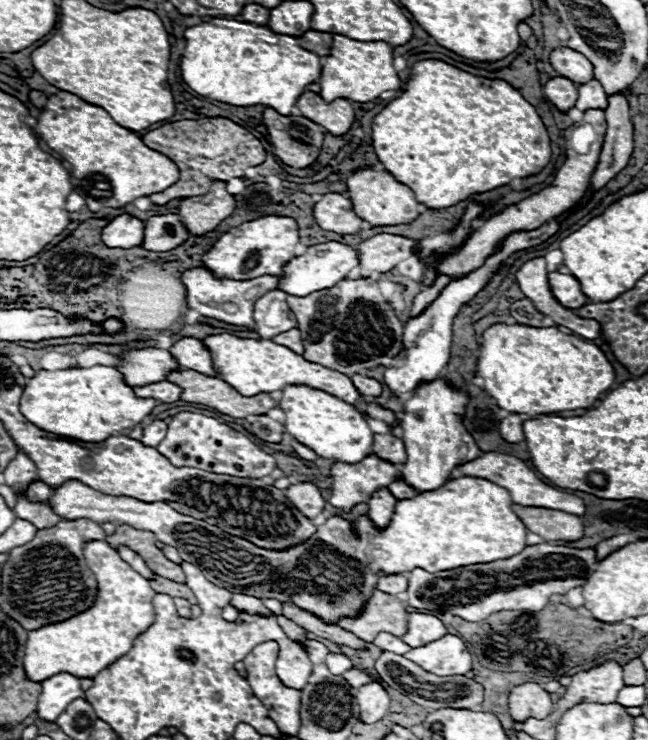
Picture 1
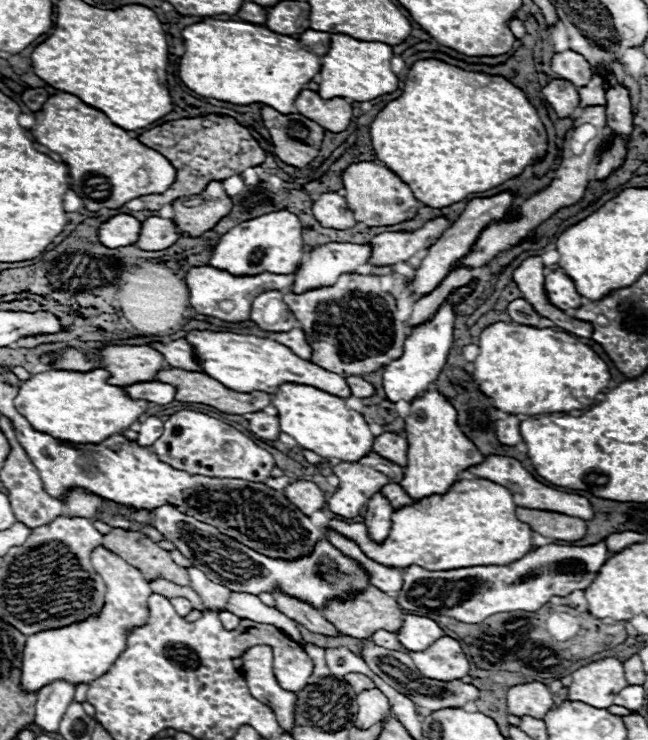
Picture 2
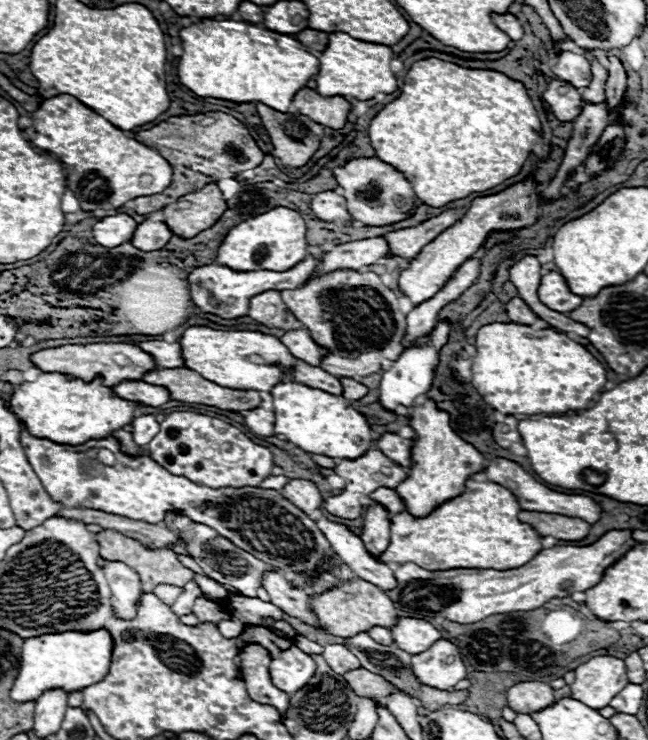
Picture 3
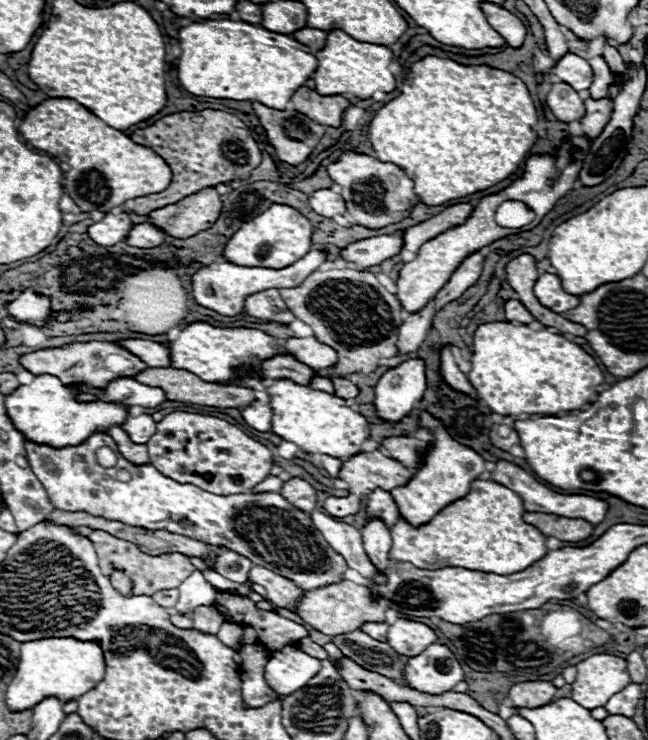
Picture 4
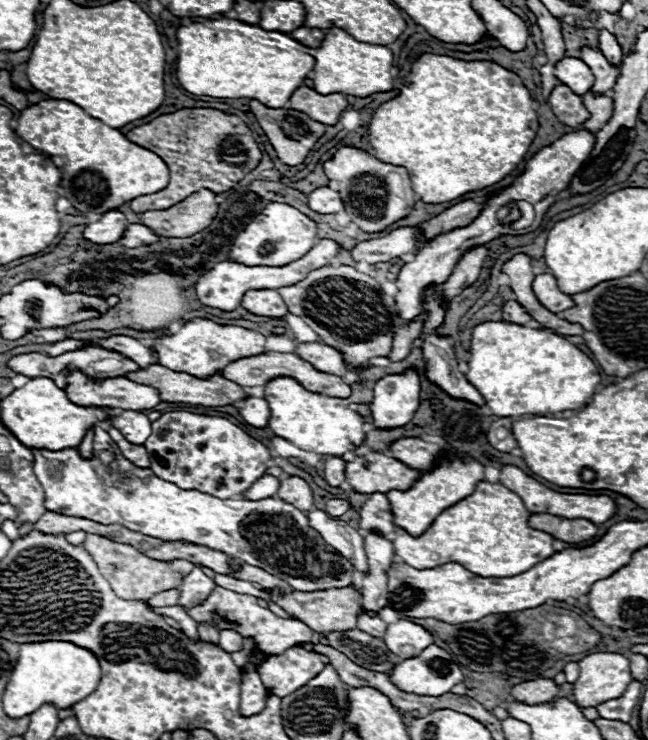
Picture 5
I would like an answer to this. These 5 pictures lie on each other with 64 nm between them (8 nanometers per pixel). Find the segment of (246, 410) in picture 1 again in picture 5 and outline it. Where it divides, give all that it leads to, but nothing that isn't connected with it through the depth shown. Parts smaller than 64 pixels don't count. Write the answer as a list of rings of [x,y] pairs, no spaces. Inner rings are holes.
[[[158,364],[140,368],[136,372],[128,372],[124,378],[134,380],[138,384],[146,384],[150,388],[156,388],[160,392],[162,402],[186,402],[186,404],[198,404],[198,406],[226,406],[226,404],[234,404],[246,396],[246,392],[238,384],[232,384],[230,380],[224,380],[222,376],[196,378],[188,372],[174,372],[174,370],[162,368]]]

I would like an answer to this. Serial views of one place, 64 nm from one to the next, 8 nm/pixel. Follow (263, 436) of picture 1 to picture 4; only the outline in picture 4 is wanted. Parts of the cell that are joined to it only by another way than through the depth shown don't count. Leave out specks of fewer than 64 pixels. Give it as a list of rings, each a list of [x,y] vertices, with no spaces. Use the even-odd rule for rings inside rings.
[[[254,400],[250,406],[240,408],[240,412],[242,412],[242,418],[246,420],[246,424],[248,424],[250,428],[260,430],[260,432],[270,432],[272,410],[270,410],[266,404]]]

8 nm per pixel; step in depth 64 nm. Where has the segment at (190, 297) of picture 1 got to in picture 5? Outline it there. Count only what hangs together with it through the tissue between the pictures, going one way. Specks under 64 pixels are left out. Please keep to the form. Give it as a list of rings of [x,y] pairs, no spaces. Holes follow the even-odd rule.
[[[322,238],[306,256],[302,256],[300,260],[294,260],[286,266],[246,266],[246,264],[238,264],[238,262],[222,262],[222,264],[216,264],[204,276],[200,276],[200,280],[196,284],[196,294],[204,306],[212,306],[212,308],[220,308],[220,310],[230,312],[240,304],[244,292],[248,292],[250,288],[274,288],[274,290],[278,290],[282,286],[296,284],[296,282],[304,280],[304,276],[308,276],[308,272],[312,272],[314,268],[328,264],[334,256],[340,254],[340,250],[342,250],[342,246],[336,240]]]

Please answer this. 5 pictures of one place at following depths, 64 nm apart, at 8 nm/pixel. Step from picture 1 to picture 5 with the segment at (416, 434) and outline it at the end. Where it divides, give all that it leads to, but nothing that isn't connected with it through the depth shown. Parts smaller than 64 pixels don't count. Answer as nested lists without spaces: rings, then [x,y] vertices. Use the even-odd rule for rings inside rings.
[[[442,458],[438,466],[430,472],[424,472],[422,478],[406,492],[390,490],[386,494],[390,502],[390,510],[394,516],[394,526],[406,530],[410,536],[422,536],[422,532],[428,530],[428,526],[436,520],[438,514],[442,514],[446,508],[456,504],[458,500],[470,496],[476,488],[476,482],[482,480],[484,466],[476,460],[462,460],[462,458]]]

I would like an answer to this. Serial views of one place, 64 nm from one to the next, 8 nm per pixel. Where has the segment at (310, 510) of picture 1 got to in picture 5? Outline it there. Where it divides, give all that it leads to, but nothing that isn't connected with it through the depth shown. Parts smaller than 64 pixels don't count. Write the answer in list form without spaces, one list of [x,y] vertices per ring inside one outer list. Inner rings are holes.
[[[290,476],[280,480],[280,488],[278,488],[278,496],[282,500],[286,500],[288,504],[294,504],[294,508],[308,512],[310,508],[314,508],[314,498],[312,498],[312,488],[298,476]]]

